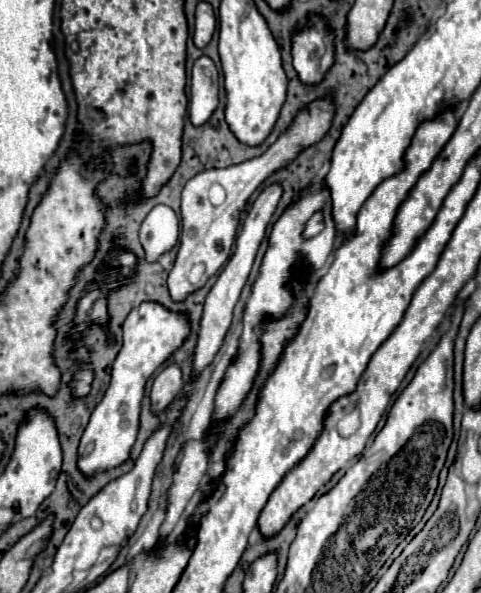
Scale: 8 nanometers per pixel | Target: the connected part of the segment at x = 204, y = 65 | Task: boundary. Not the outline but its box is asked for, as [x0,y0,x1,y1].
[190,55,218,125]

